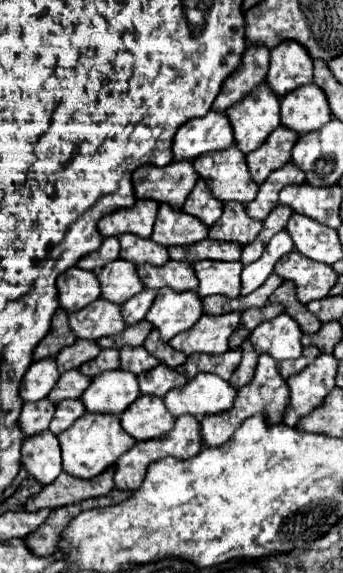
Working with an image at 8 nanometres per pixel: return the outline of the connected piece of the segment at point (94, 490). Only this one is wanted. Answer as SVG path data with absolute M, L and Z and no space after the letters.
M113 468L105 470L101 476L91 478L91 480L81 480L75 476L69 476L61 472L61 476L43 486L43 490L35 496L31 496L25 504L27 512L37 512L41 508L59 508L75 502L83 502L89 498L105 496L113 490Z

